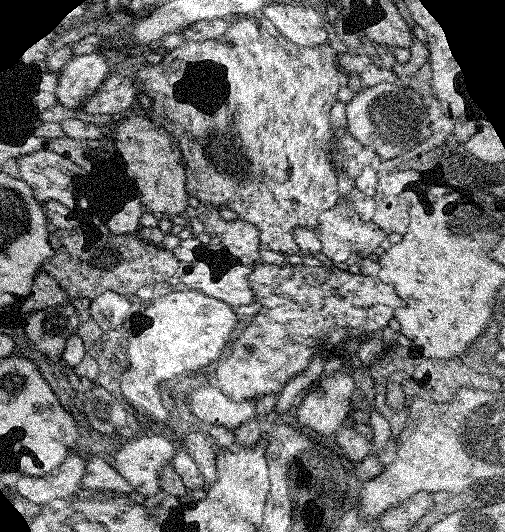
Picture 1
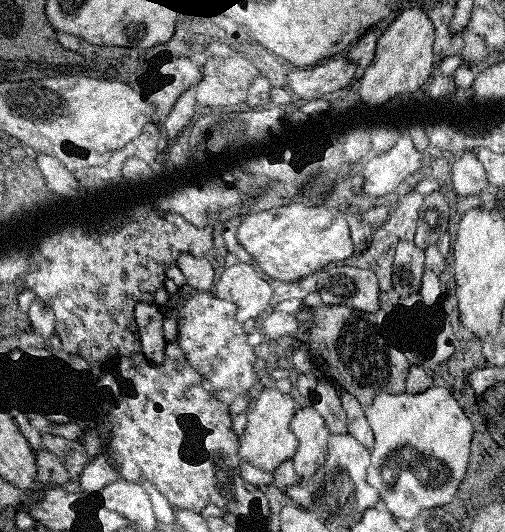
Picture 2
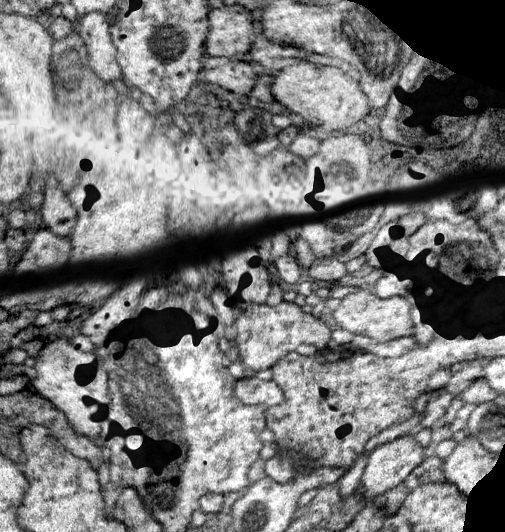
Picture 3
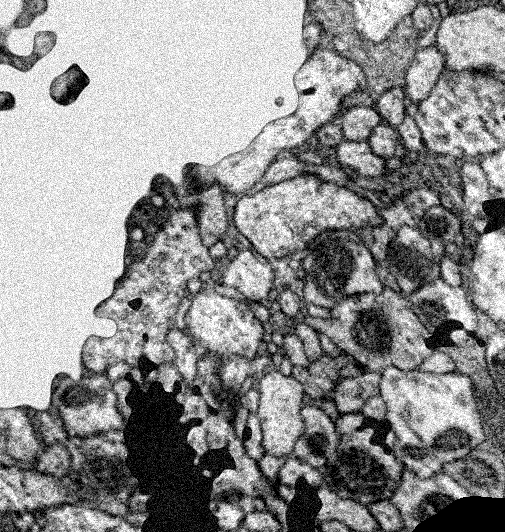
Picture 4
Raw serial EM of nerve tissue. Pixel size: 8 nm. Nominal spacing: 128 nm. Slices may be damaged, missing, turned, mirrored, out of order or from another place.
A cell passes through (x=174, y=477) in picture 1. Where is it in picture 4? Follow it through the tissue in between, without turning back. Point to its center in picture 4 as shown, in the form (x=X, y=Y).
(x=391, y=105)

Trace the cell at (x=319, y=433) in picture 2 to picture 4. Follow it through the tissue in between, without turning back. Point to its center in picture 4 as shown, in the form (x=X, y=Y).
(x=316, y=446)

